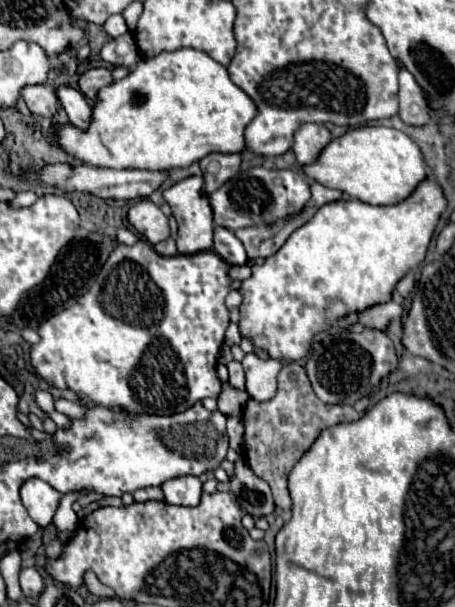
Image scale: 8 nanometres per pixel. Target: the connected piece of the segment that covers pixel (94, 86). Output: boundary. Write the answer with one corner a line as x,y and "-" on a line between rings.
92,68
92,70
86,70
86,72
80,76
78,86
80,86
82,94
86,94
90,100
94,100
94,98
96,98
96,92
98,92
102,86
110,84
110,82
112,82
110,70
106,70
106,68

